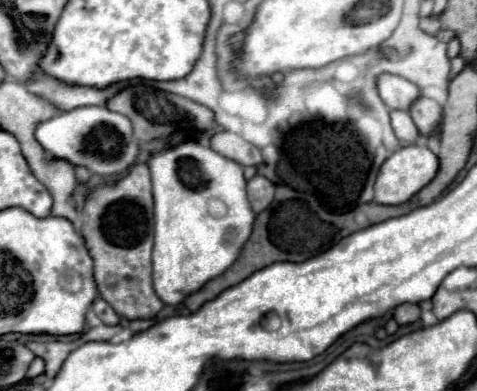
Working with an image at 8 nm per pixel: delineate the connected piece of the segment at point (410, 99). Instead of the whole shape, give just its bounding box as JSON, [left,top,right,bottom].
[378,73,422,111]

